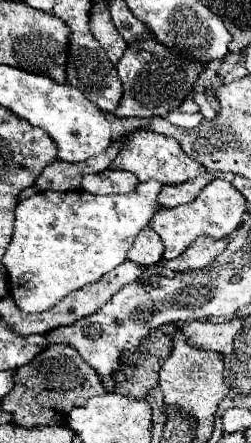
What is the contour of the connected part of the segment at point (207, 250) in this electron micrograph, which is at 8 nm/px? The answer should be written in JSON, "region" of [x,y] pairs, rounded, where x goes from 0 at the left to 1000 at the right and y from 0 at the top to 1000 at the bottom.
{"region":[[[793,533],[721,578],[705,578],[697,587],[641,587],[633,596],[649,596],[657,605],[689,609],[689,614],[745,614],[745,609],[785,609],[809,600],[833,600],[833,591],[849,591],[849,582],[865,573],[880,573],[880,564],[896,564],[904,542],[857,542],[833,533]]]}

